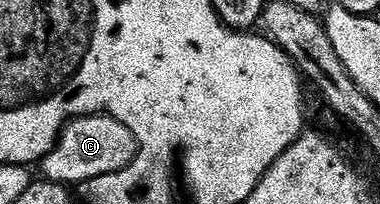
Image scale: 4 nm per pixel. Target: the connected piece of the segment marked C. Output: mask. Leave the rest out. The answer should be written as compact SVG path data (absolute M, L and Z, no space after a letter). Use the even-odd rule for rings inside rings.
M84 115L82 119L70 119L57 138L57 144L47 153L47 157L41 160L40 170L45 170L44 178L50 183L63 183L66 185L80 185L92 178L101 177L103 174L115 173L123 169L137 156L137 142L127 129L119 121L115 121L109 115Z

